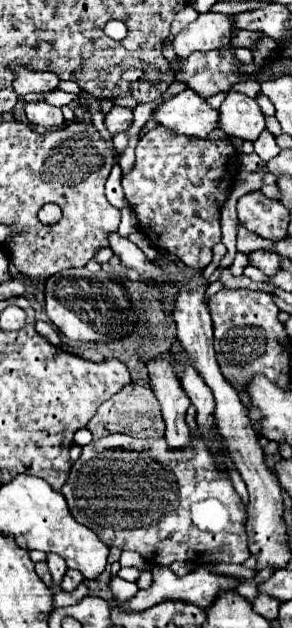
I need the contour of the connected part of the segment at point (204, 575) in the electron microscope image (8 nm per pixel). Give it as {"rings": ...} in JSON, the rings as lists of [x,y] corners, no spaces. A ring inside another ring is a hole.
{"rings":[[[154,566],[152,570],[154,574],[154,582],[148,590],[138,590],[136,596],[132,596],[130,600],[126,602],[118,602],[118,606],[124,610],[124,612],[142,612],[146,608],[152,608],[154,604],[160,604],[160,602],[168,602],[168,600],[176,600],[176,602],[186,602],[186,604],[194,604],[198,608],[208,608],[220,590],[234,590],[238,586],[238,582],[234,578],[228,578],[228,576],[218,576],[218,574],[212,574],[208,572],[206,568],[200,568],[196,572],[190,572],[186,576],[176,576],[174,572],[170,572],[170,568],[166,566]]]}

